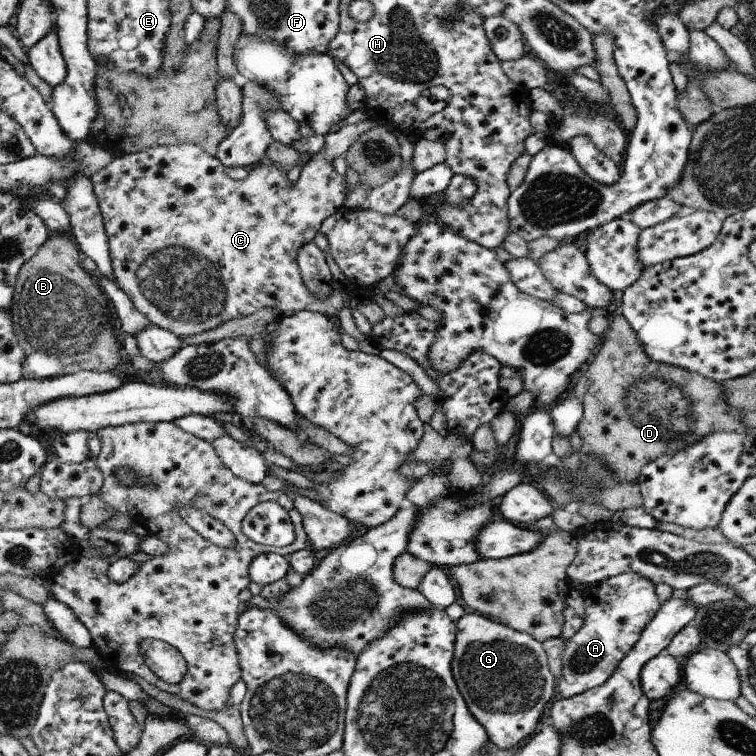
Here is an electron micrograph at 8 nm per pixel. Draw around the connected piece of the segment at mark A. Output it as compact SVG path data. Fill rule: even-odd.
M632 571L584 588L581 595L585 621L581 629L565 643L562 672L556 682L562 698L582 694L604 684L611 677L618 663L640 640L642 631L661 607L654 588L651 580Z

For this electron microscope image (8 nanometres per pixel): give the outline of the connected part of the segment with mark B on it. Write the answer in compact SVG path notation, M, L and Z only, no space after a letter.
M64 233L51 234L38 252L19 270L8 313L18 334L19 344L25 352L24 379L51 379L84 370L111 371L122 363L122 346L115 308L110 304L95 275L82 266L82 260L82 252L72 236Z

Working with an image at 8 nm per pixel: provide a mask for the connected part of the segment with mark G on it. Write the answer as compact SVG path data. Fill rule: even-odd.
M464 613L456 622L452 674L469 711L486 729L492 744L501 749L518 747L545 721L554 696L555 676L541 642L530 634L485 617Z

